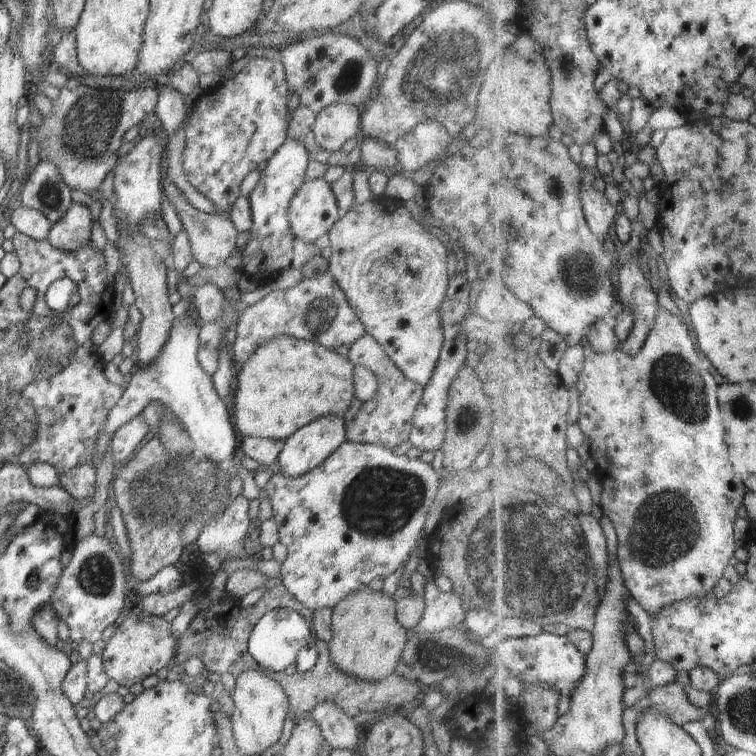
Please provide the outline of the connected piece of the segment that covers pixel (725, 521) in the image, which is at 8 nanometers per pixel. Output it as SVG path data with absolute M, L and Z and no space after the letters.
M662 306L647 345L638 356L626 354L623 348L602 354L594 349L589 349L584 372L582 372L577 384L581 411L581 417L578 421L588 436L591 456L598 464L595 473L603 485L603 499L599 510L608 516L615 525L619 540L618 556L623 564L625 582L631 591L631 596L643 606L650 618L657 617L662 610L666 610L670 606L676 606L676 602L684 602L690 598L702 598L706 594L712 594L714 586L718 582L724 582L724 574L728 574L728 566L735 564L736 553L740 547L736 540L736 518L744 514L745 498L750 490L747 483L744 482L743 476L736 472L735 466L732 464L731 451L728 450L728 444L724 442L728 429L724 426L724 419L722 412L720 412L719 385L714 374L710 372L712 365L706 355L704 358L700 356L696 342L692 340L692 334L686 324L680 322L674 314Z

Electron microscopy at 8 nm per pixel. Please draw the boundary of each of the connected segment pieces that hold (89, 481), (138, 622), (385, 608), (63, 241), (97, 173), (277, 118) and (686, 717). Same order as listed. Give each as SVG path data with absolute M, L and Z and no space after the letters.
M78 465L68 472L59 474L60 484L64 490L68 491L76 500L92 500L96 492L95 466Z
M143 611L132 614L119 623L100 655L104 672L119 686L134 686L152 674L163 674L168 669L170 660L175 657L176 645L171 623L163 617L152 616Z
M370 588L356 590L341 598L332 608L332 642L327 643L332 662L348 676L378 682L394 673L401 660L408 638L395 616L394 596Z
M77 202L68 208L56 224L52 224L47 240L58 250L76 252L86 246L92 232L92 218L85 202Z
M66 75L68 80L58 98L52 101L52 114L43 118L42 126L38 127L39 156L58 168L71 190L98 191L106 174L119 161L118 150L124 134L134 126L141 126L146 116L155 112L158 89L145 87L128 91L89 87Z
M252 58L226 82L220 82L205 91L185 128L186 146L182 152L182 166L186 180L206 197L212 206L226 217L236 199L241 196L240 184L252 170L257 170L262 162L268 162L287 138L286 114L287 96L290 89L285 77L284 65L276 59Z
M675 681L656 687L650 692L649 702L662 714L667 714L672 722L684 726L688 722L703 721L708 709L694 706L684 684Z

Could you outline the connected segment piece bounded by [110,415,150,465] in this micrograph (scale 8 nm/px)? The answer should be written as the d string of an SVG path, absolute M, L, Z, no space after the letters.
M142 415L122 424L110 442L110 452L112 452L114 463L121 465L124 460L128 460L138 448L138 444L146 438L149 430L150 426L146 424Z

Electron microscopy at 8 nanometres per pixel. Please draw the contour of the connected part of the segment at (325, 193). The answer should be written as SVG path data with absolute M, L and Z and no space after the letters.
M323 178L305 181L305 183L294 194L288 206L288 222L292 228L292 234L306 242L306 244L317 243L326 240L332 225L339 219L342 212L332 194L331 184Z

